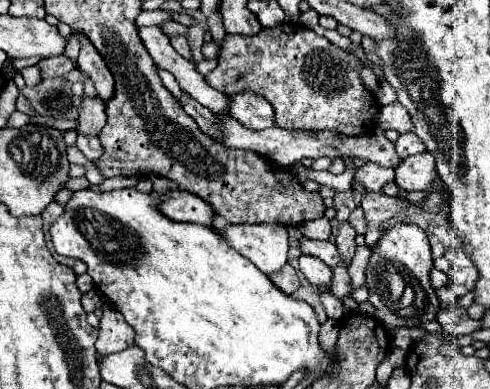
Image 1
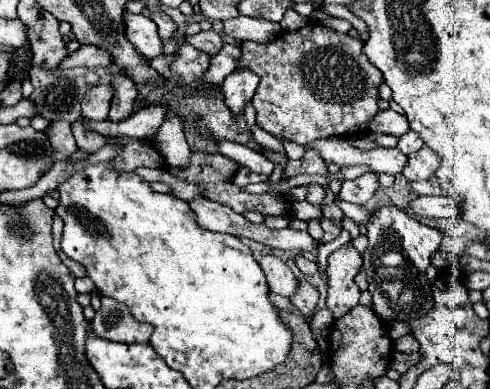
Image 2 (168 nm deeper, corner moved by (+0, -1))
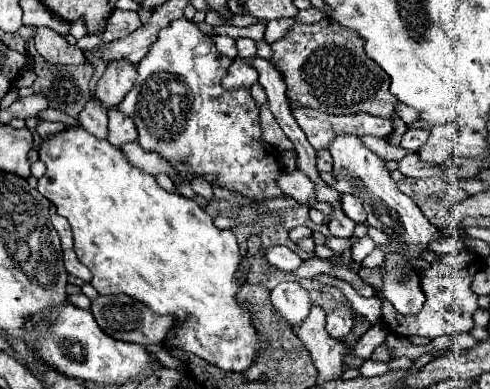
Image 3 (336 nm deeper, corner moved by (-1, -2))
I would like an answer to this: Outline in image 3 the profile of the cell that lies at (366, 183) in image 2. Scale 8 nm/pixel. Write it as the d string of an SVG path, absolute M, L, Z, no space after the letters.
M342 194L342 210L356 224L362 224L366 220L366 210L364 210L364 204L362 204L362 200L358 196Z

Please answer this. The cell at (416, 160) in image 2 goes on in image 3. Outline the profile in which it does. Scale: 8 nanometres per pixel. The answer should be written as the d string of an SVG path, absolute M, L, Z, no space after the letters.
M442 124L434 128L428 136L428 142L418 150L420 160L430 166L442 166L452 154L450 148L454 148L454 136L456 136L454 124Z

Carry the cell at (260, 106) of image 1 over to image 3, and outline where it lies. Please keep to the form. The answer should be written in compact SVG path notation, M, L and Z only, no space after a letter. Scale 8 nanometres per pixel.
M234 60L232 66L228 68L228 76L222 80L224 88L250 88L252 84L258 82L258 72L250 68L244 60Z

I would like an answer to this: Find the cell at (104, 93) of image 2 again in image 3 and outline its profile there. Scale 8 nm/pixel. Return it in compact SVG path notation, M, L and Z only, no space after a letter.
M110 62L104 76L98 80L94 98L104 108L114 108L122 102L126 92L130 92L136 76L136 66L130 62Z

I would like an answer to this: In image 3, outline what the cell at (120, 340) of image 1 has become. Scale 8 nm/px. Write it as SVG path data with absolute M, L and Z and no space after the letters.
M98 296L92 300L92 314L108 336L114 340L124 342L136 342L136 344L162 344L168 330L172 328L172 316L154 316L144 304L138 304L138 300L130 300L130 296Z

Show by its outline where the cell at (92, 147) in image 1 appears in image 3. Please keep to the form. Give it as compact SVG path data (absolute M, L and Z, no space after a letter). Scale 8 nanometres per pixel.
M94 98L86 104L86 108L78 114L78 126L96 136L98 140L106 140L108 136L108 116L106 108L102 108Z

